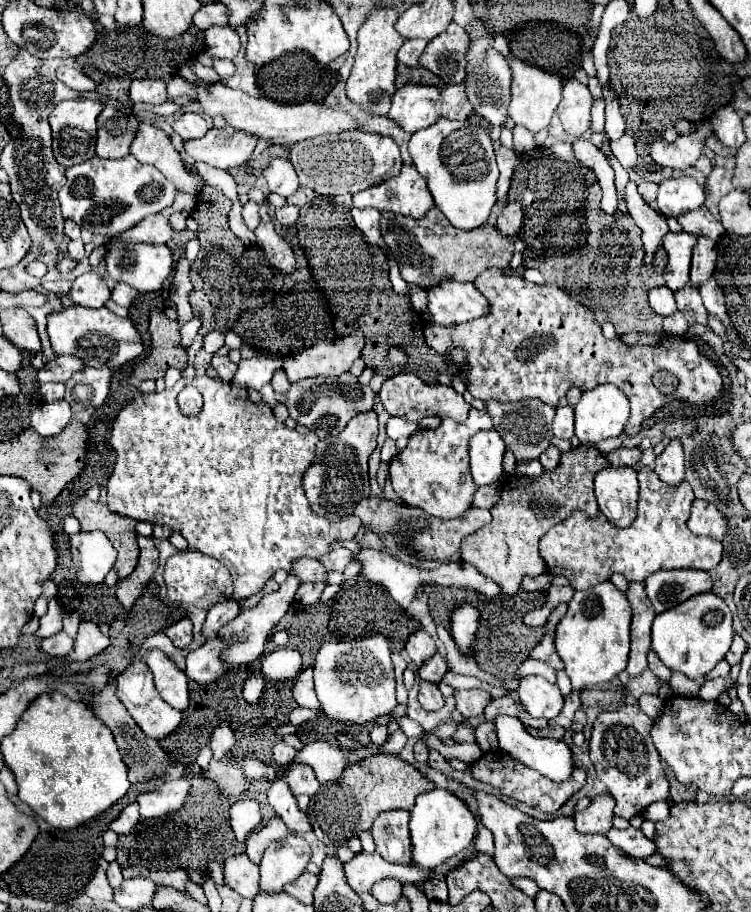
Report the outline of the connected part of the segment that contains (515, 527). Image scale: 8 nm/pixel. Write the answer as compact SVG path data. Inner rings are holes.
M572 448L562 454L560 466L556 470L544 470L542 478L508 478L500 490L498 504L490 510L492 522L462 540L462 560L494 580L502 594L514 596L520 588L522 576L540 576L546 572L546 564L538 552L538 540L548 528L568 518L574 510L586 510L588 516L596 516L598 504L594 496L594 476L606 466L610 464L602 452Z

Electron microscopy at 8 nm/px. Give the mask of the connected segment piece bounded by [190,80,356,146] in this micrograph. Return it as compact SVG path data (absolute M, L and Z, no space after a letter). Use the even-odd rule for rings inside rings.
M190 82L196 90L196 100L202 108L204 114L208 116L222 116L228 126L236 130L244 130L248 134L254 134L256 138L266 140L268 144L280 144L280 146L292 146L296 142L320 136L320 134L338 134L344 130L354 130L356 122L346 114L336 108L326 108L324 104L314 104L314 102L304 102L304 104L278 104L268 98L252 98L240 90L228 88L224 82L212 82L212 84L200 84L200 82Z

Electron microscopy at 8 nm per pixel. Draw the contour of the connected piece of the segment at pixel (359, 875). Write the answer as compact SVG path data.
M378 852L356 854L354 860L344 864L344 872L346 872L348 884L358 894L370 892L372 886L376 882L384 880L384 878L394 878L394 880L406 884L406 882L426 880L428 874L430 874L430 872L420 872L420 868L412 868L412 866L406 866L406 864L386 862Z

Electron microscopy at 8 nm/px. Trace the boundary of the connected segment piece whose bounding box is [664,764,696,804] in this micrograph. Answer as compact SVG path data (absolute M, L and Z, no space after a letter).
M664 764L664 770L666 770L666 778L668 778L668 782L670 782L670 804L682 802L682 800L694 800L694 798L696 798L696 788L680 784L680 782L674 778L674 774L668 770L666 764Z

